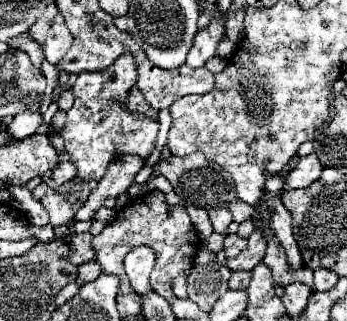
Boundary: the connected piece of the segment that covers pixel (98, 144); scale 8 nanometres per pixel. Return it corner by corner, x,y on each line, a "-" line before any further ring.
125,53
105,71
79,73
73,85
75,103
67,111
67,121
61,127
61,135
65,139
65,151
77,165
77,175
83,181
101,181
115,155
137,155
147,163
155,151
159,123
137,113
127,113
119,107
119,101
125,101
129,89
135,85
135,71
135,59
131,53

